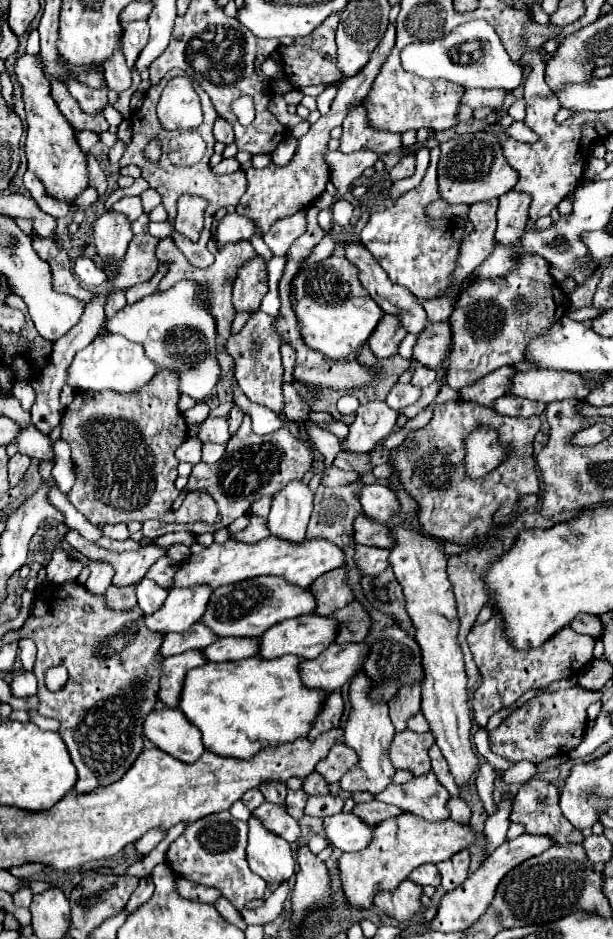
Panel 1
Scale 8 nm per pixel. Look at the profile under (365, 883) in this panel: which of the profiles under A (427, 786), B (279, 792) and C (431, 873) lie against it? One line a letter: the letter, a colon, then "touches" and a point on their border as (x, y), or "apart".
A: touches (424, 817)
B: apart
C: touches (421, 865)

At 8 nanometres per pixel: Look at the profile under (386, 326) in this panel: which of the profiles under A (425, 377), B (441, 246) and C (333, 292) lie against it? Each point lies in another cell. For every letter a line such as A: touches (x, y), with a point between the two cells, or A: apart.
A: apart
B: apart
C: touches (375, 328)

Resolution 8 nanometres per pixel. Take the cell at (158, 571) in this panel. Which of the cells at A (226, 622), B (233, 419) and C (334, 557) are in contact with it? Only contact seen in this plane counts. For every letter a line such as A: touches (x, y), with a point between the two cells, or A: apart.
A: apart
B: apart
C: touches (175, 575)

